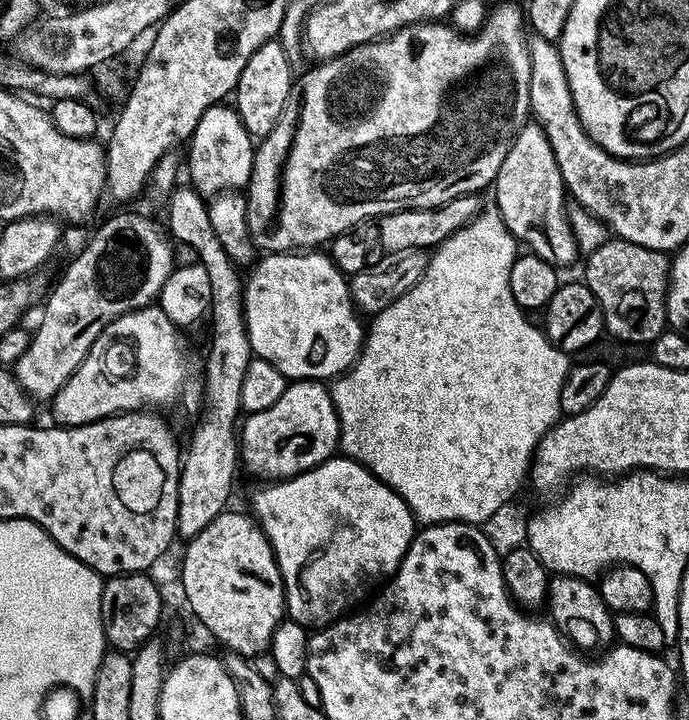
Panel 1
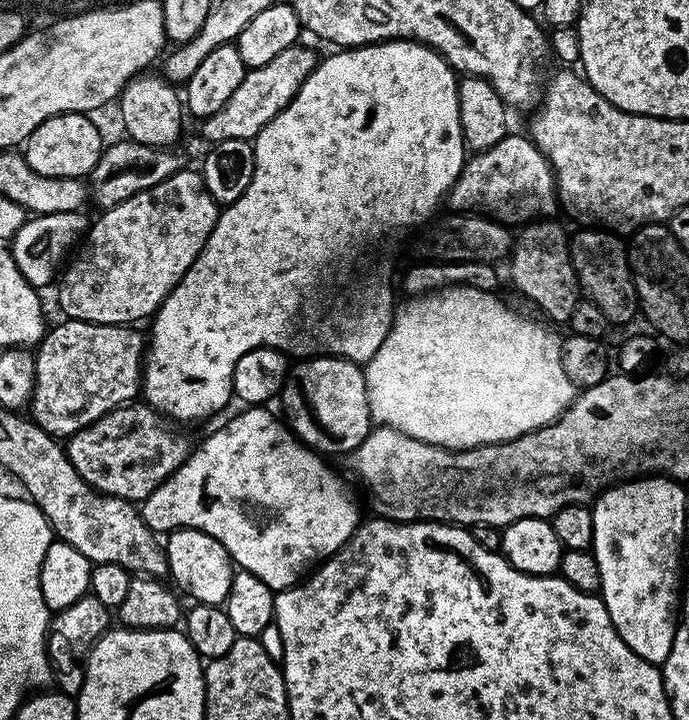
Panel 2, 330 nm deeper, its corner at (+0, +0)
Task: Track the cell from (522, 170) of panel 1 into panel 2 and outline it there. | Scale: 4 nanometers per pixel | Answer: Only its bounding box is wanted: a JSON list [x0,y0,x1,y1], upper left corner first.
[510,218,581,321]

